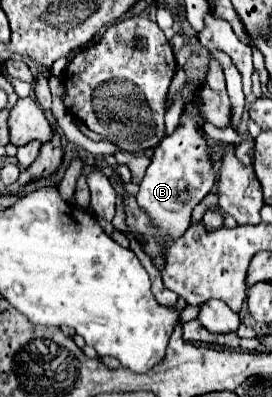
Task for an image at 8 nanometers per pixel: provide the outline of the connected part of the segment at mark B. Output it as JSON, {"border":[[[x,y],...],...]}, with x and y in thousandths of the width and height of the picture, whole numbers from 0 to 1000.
{"border":[[[713,219],[706,254],[684,259],[676,285],[662,290],[662,315],[566,375],[566,401],[537,426],[515,481],[500,486],[515,521],[544,531],[551,552],[632,597],[662,597],[662,587],[684,582],[713,521],[787,476],[801,456],[801,436],[779,411],[779,370],[743,330],[757,300],[743,290],[735,249],[735,219]]]}

